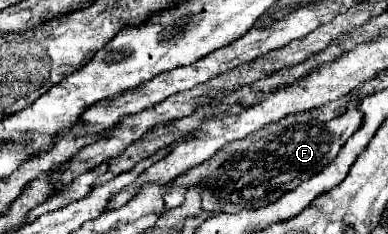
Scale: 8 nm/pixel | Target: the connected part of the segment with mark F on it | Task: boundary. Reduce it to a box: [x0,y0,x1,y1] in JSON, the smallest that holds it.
[203,102,361,212]

